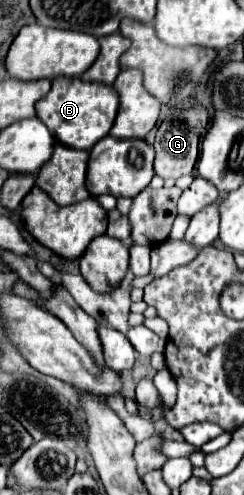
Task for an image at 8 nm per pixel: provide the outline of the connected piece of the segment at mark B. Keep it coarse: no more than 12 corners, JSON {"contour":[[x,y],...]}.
{"contour":[[60,76],[36,116],[68,148],[92,150],[118,112],[112,86]]}

